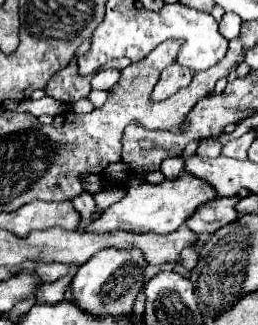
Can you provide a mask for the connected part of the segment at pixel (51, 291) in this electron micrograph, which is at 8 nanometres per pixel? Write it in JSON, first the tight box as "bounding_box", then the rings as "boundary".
{"bounding_box":[38,265,79,303],"boundary":[[[72,265],[68,274],[54,283],[46,283],[38,289],[38,299],[44,303],[60,303],[64,299],[64,291],[70,285],[71,279],[77,273],[79,265]]]}

